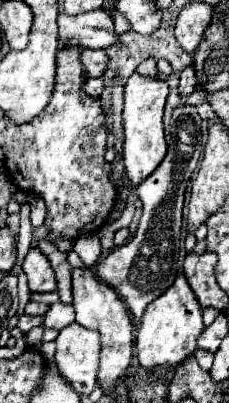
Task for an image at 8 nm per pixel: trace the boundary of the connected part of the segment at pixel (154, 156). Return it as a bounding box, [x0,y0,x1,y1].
[123,73,169,185]

